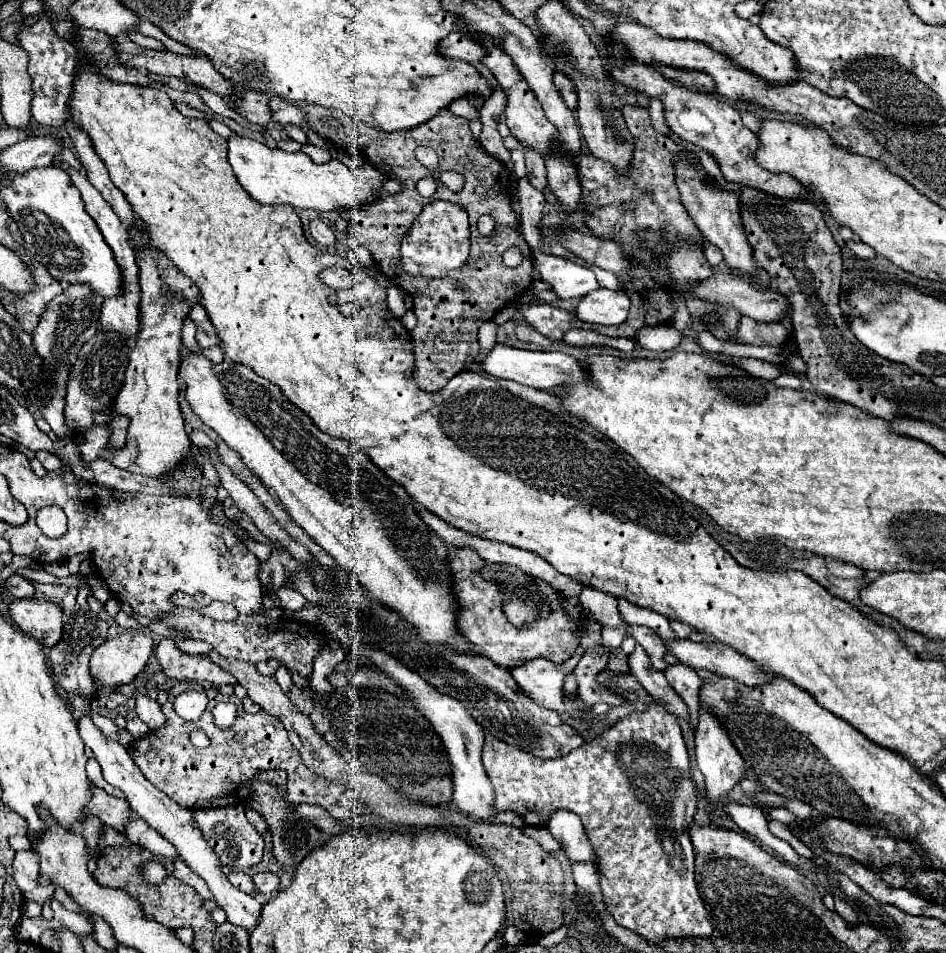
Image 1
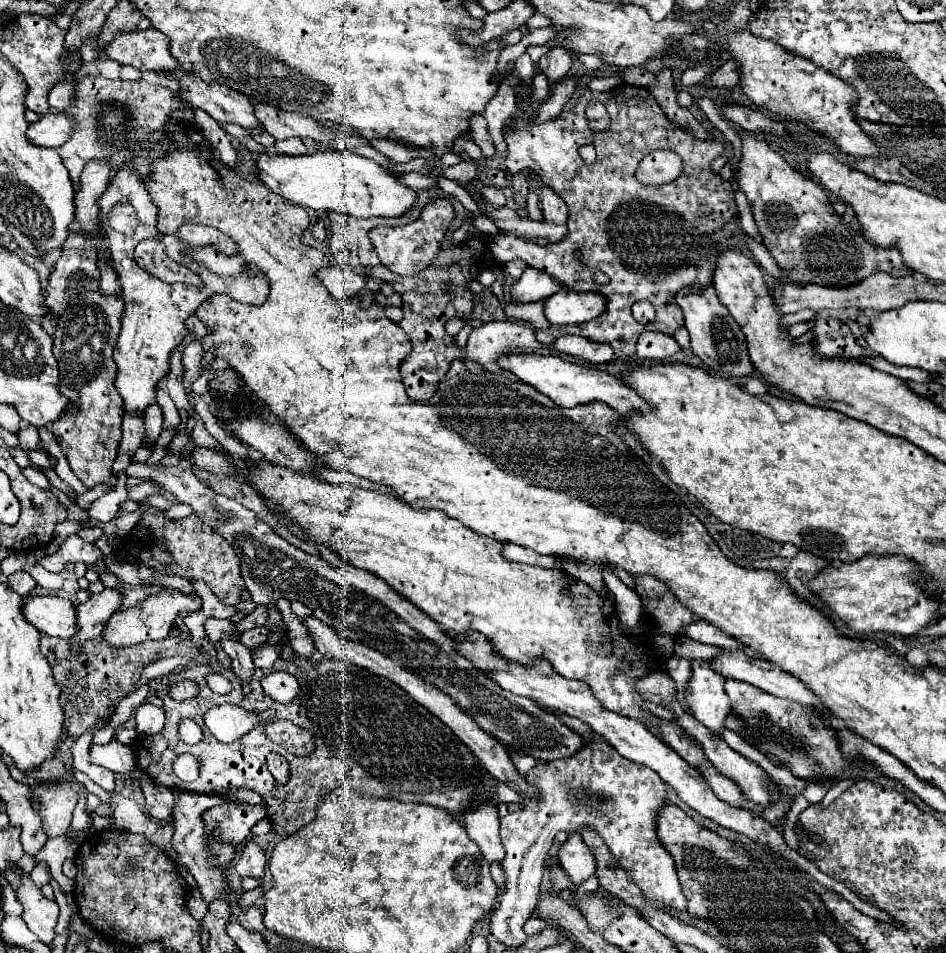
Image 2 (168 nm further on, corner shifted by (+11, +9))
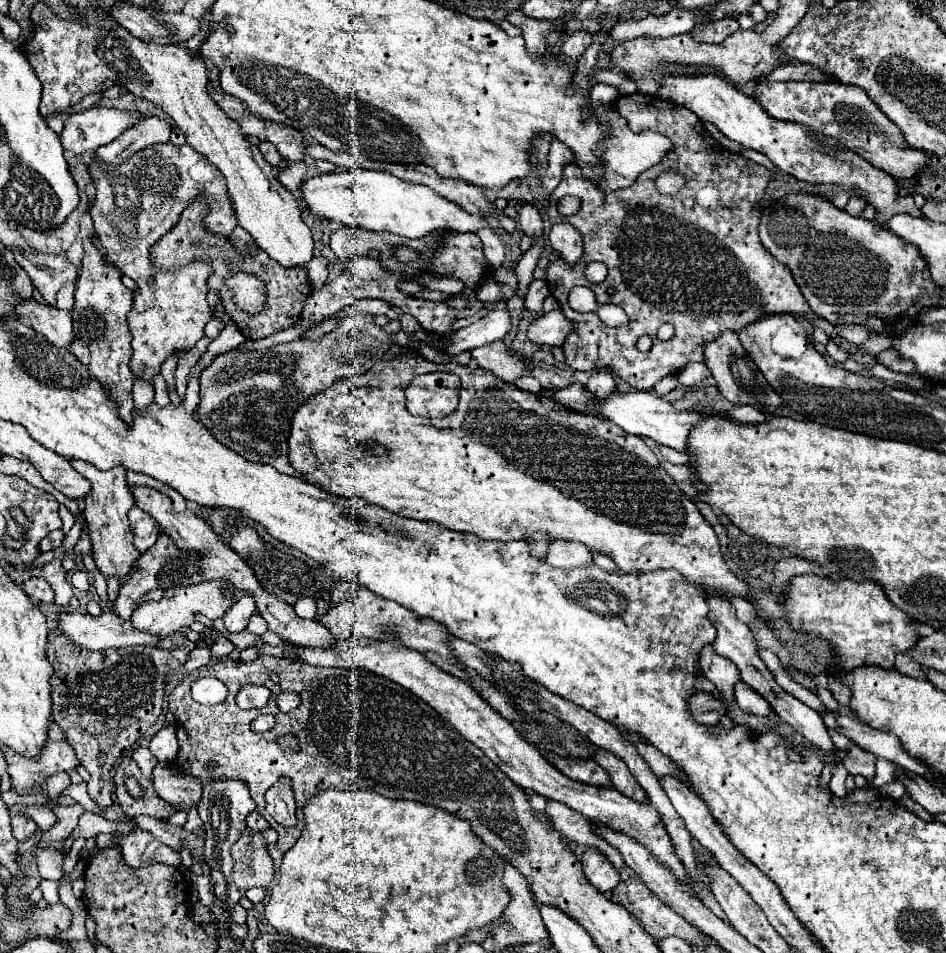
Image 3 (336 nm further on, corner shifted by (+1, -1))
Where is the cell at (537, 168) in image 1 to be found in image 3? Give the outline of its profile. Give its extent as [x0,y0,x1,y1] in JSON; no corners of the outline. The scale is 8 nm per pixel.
[519,203,543,239]

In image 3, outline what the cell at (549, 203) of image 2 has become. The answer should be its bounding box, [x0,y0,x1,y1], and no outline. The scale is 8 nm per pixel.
[549,223,583,263]

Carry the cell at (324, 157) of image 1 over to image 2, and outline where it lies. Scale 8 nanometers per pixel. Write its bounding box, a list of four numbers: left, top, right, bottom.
[273,139,307,155]

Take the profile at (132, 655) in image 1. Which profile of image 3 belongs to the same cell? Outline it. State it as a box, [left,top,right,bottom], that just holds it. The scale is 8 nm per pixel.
[131,581,235,639]

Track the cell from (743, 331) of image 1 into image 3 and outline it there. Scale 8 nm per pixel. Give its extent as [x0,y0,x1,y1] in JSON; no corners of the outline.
[835,325,875,345]

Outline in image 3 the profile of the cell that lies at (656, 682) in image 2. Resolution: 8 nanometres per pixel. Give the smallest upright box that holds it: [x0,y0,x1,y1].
[687,693,729,725]

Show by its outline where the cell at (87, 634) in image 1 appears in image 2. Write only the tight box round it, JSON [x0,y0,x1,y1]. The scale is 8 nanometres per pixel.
[71,587,123,653]

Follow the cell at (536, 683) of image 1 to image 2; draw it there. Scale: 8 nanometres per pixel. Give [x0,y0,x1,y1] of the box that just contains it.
[451,631,899,927]

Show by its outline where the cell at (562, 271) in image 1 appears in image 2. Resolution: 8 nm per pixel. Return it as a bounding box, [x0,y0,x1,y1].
[509,267,561,303]

